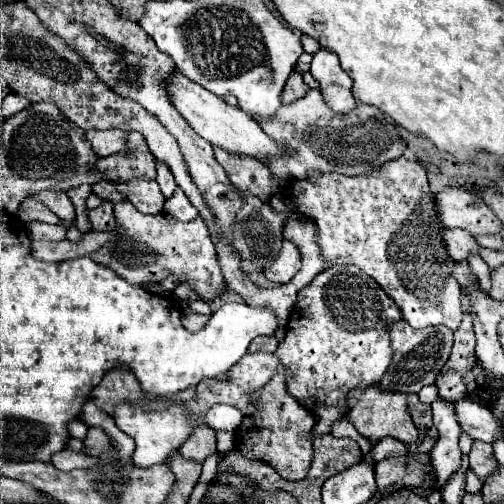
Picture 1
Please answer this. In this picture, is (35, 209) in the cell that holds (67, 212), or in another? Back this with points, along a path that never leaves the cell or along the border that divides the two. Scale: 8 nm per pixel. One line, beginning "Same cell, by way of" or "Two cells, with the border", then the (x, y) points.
Two cells, with the border (36, 195), (37, 198), (40, 199), (40, 201), (43, 201), (48, 206), (48, 209), (50, 209), (50, 211), (53, 214), (56, 214), (61, 220)

